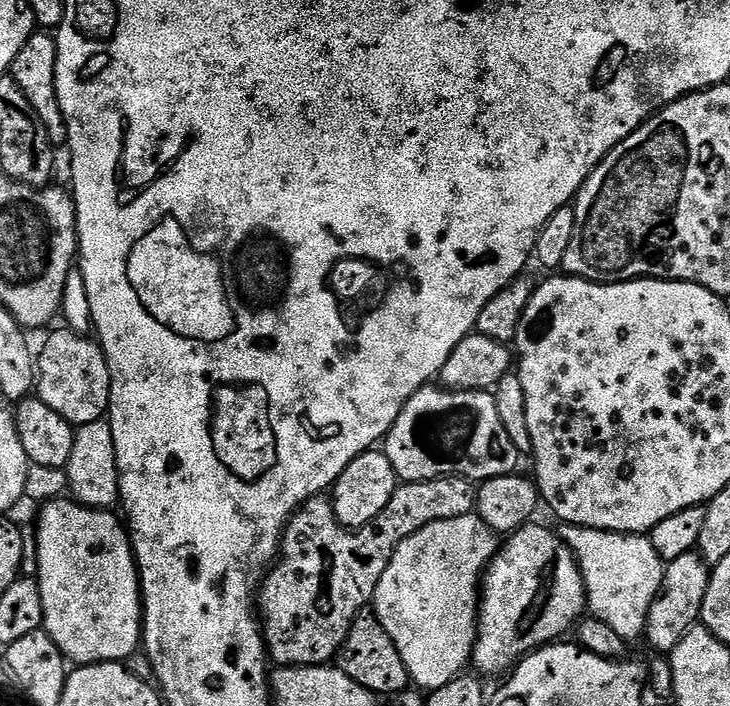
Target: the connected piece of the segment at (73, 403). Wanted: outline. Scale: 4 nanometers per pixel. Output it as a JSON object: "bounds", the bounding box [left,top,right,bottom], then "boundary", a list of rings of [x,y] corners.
{"bounds":[34,330,112,426],"boundary":[[[71,330],[63,331],[49,331],[44,349],[38,352],[38,359],[34,364],[35,395],[46,402],[46,406],[50,406],[54,414],[66,418],[66,422],[73,426],[103,420],[107,417],[108,405],[112,402],[112,379],[104,350],[95,339],[87,335]]]}

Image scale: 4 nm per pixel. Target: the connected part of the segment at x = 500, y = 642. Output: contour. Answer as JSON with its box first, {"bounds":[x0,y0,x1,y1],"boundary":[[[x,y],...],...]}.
{"bounds":[470,522,588,677],"boundary":[[[529,522],[511,533],[484,570],[476,645],[470,661],[477,673],[500,677],[511,673],[529,652],[567,637],[564,635],[585,615],[588,595],[576,555],[559,531],[551,532],[536,523]]]}

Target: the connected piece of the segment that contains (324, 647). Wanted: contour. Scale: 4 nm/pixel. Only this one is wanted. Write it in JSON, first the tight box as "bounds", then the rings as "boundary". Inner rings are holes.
{"bounds":[258,476,477,668],"boundary":[[[443,476],[442,478],[423,480],[422,482],[414,482],[413,484],[407,482],[401,483],[397,487],[396,493],[390,498],[390,502],[386,502],[386,510],[382,510],[382,514],[378,514],[378,518],[374,518],[366,526],[355,530],[341,526],[332,509],[332,501],[327,495],[321,494],[312,497],[311,500],[307,500],[303,508],[288,521],[284,529],[284,534],[280,538],[278,559],[275,561],[271,571],[265,575],[258,589],[258,624],[262,629],[264,646],[271,663],[285,668],[305,668],[306,666],[328,664],[329,662],[335,661],[340,647],[343,646],[350,634],[352,624],[355,622],[356,617],[373,603],[378,582],[382,578],[382,574],[386,574],[386,566],[390,566],[390,558],[394,558],[396,547],[402,542],[406,542],[406,538],[410,538],[410,534],[418,534],[418,530],[430,526],[430,522],[446,522],[446,518],[462,518],[463,516],[473,515],[476,506],[476,489],[477,485],[473,481],[462,478],[461,476]]]}

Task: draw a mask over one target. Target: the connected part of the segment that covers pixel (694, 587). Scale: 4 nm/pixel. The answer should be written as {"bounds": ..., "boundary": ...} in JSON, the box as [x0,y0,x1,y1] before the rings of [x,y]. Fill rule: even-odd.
{"bounds":[644,551,709,654],"boundary":[[[695,551],[674,558],[672,563],[665,567],[662,586],[658,590],[655,602],[650,606],[648,626],[644,635],[652,647],[664,654],[671,653],[678,642],[700,620],[700,611],[702,610],[702,602],[706,598],[709,575],[709,565],[704,557]]]}

